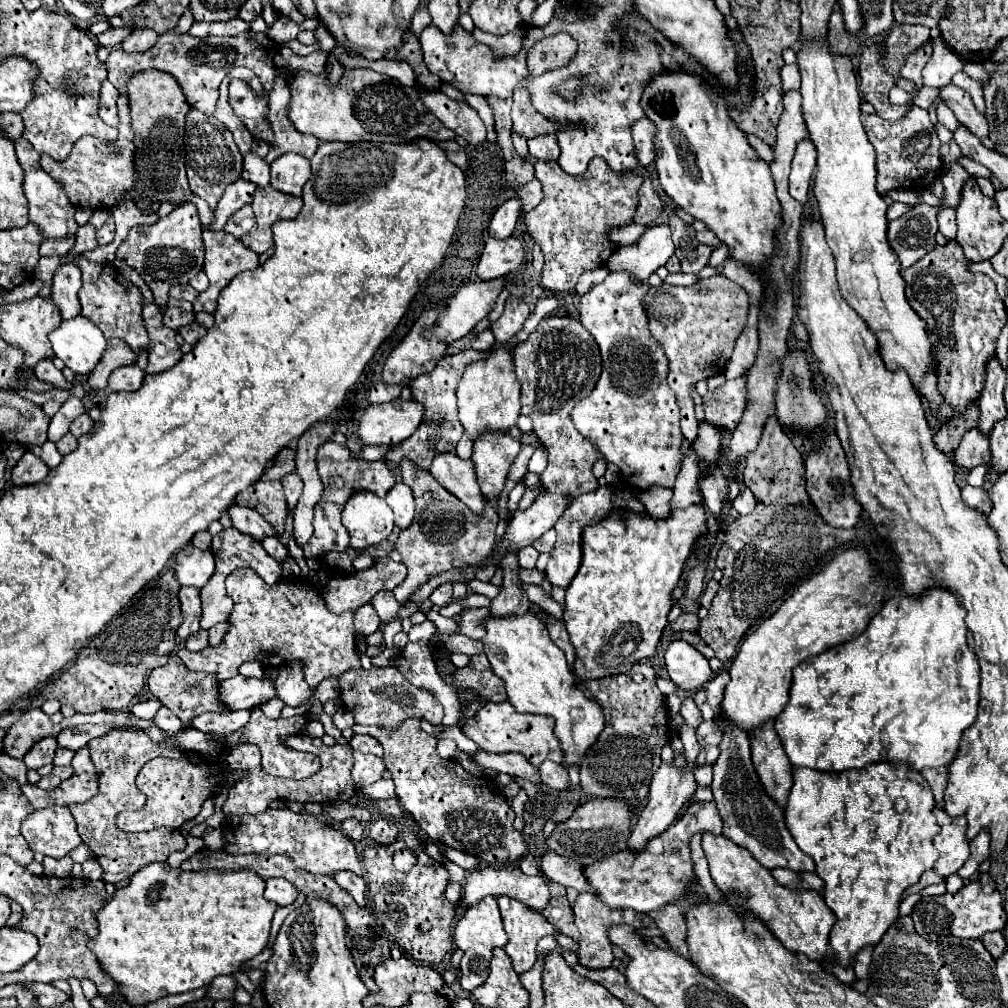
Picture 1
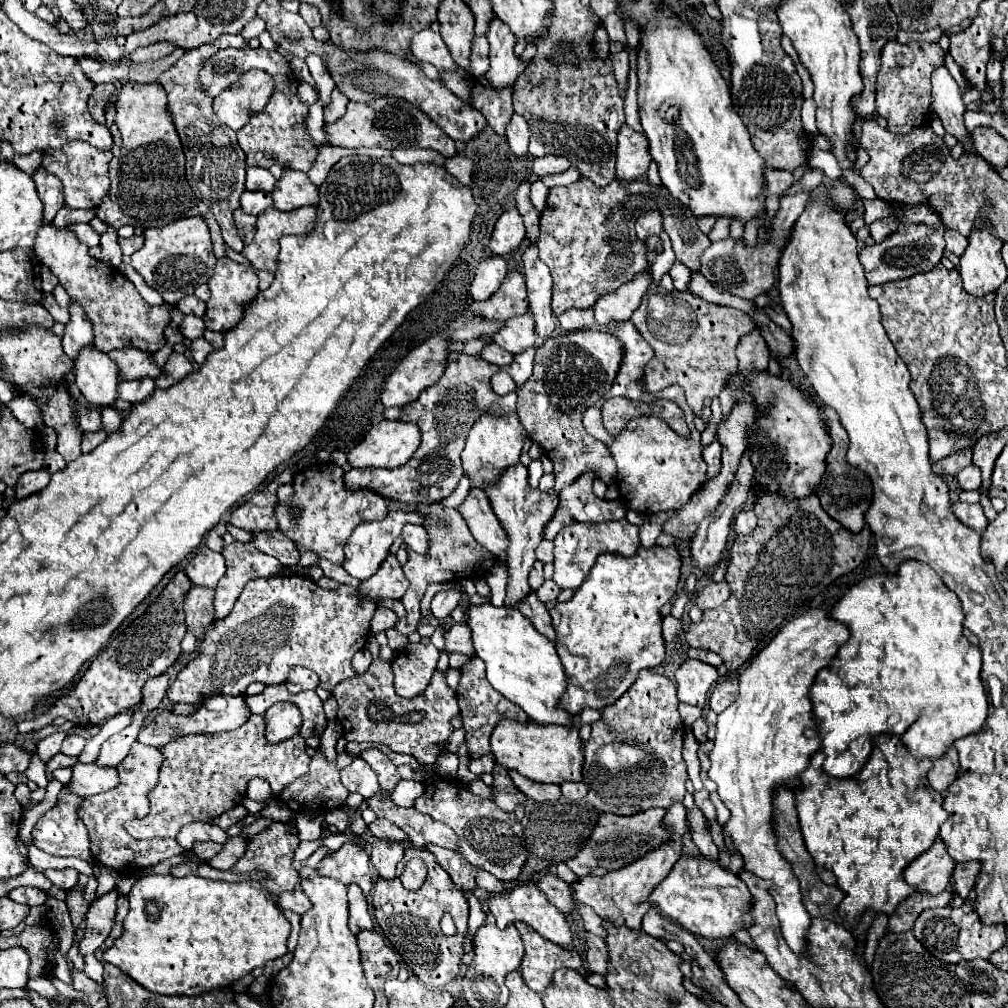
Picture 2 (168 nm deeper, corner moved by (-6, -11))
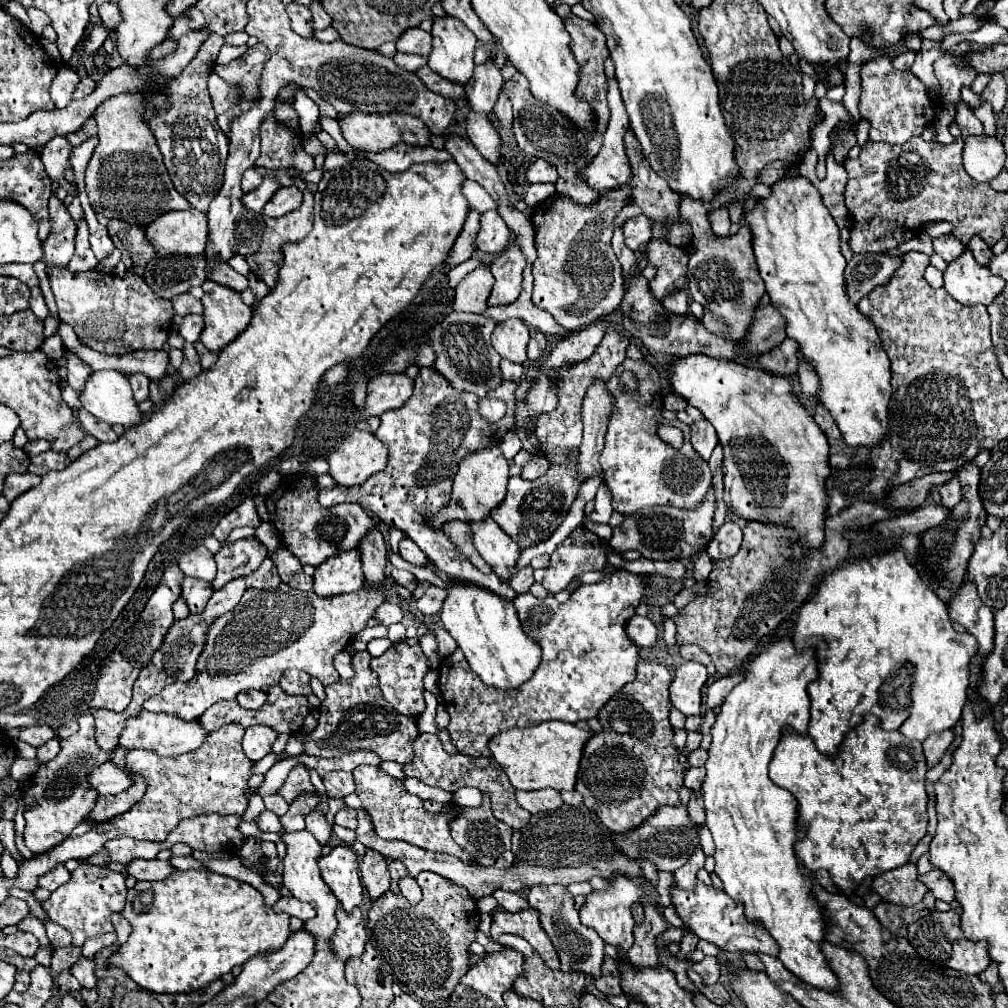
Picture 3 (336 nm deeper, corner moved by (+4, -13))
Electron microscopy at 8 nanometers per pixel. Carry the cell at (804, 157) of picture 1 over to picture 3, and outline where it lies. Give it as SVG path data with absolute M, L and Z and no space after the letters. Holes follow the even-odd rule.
M681 197L681 217L687 219L693 227L693 245L695 253L689 257L689 271L687 271L687 289L693 301L705 307L705 315L701 323L721 335L727 335L739 343L745 335L755 307L765 293L765 283L757 271L755 255L753 255L753 233L747 225L743 225L733 235L717 235L711 229L707 207L701 201L691 197Z

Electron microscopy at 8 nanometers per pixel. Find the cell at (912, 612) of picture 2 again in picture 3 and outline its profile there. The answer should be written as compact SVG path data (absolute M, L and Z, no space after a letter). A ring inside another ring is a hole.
M901 549L829 573L817 593L801 607L793 639L813 645L819 653L819 677L807 687L811 697L809 735L827 757L837 755L843 737L863 723L865 713L875 715L887 731L893 725L905 727L903 733L921 743L935 731L953 729L961 719L967 701L969 661L977 653L977 641L973 635L953 629L945 603L929 589Z

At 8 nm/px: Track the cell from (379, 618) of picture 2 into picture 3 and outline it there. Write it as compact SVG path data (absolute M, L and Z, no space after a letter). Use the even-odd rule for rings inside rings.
M383 603L377 611L375 611L375 615L373 615L373 619L377 619L381 625L393 625L393 623L399 623L401 619L403 619L403 613L401 613L401 607L399 605L393 605L393 603Z

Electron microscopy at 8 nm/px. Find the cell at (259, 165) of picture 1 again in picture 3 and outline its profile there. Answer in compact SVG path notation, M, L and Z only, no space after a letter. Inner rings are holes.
M255 167L247 169L247 171L243 173L243 181L241 181L241 189L243 189L243 193L249 193L249 191L253 191L255 187L259 187L261 181L263 181L263 175L261 175Z

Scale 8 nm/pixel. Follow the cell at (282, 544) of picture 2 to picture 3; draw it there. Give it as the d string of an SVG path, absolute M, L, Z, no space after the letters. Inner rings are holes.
M279 545L279 549L269 553L269 559L275 563L275 567L279 569L279 577L283 583L301 589L301 591L313 591L313 577L309 577L303 571L301 561L283 545Z

